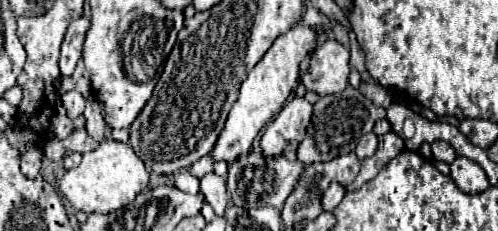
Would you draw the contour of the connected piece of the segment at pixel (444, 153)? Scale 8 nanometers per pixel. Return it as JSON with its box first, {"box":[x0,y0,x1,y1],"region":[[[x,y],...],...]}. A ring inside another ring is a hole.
{"box":[431,141,457,163],"region":[[[435,141],[431,145],[431,151],[433,151],[433,159],[443,161],[443,163],[451,163],[457,157],[455,149],[451,149],[451,145],[447,145],[447,141]]]}

